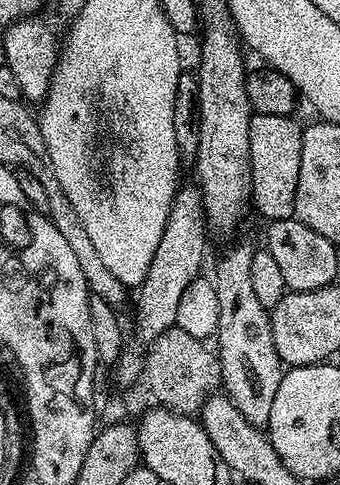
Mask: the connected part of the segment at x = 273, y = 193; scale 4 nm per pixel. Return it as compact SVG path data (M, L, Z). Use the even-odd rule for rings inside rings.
M252 115L251 125L249 126L249 154L251 155L251 204L261 215L264 221L290 220L295 215L295 195L297 194L297 174L301 170L301 142L303 141L303 128L294 124L291 116L278 117L276 115L264 116Z

